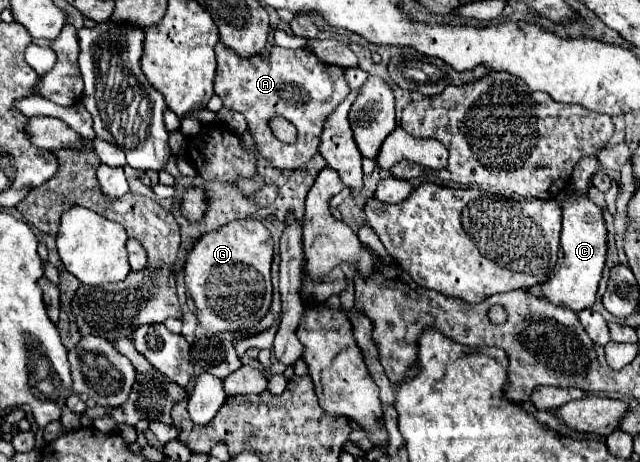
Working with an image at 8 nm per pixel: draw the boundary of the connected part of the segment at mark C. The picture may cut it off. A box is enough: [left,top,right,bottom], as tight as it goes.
[542,188,606,312]

